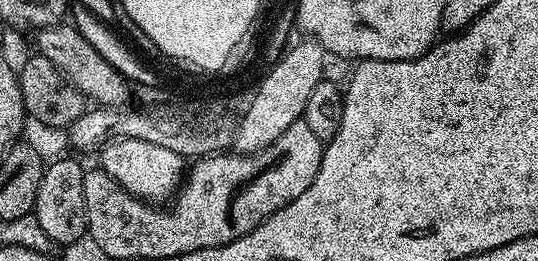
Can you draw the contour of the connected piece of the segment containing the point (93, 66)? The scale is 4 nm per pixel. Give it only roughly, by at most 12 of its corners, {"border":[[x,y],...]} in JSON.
{"border":[[72,23],[38,28],[35,48],[90,101],[131,88]]}

